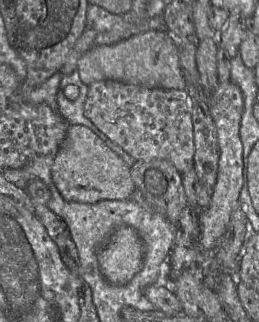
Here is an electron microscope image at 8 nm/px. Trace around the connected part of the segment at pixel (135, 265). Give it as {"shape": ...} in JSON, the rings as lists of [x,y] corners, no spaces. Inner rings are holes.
{"shape":[[[119,227],[98,250],[97,259],[100,272],[109,283],[125,285],[143,266],[142,239],[134,228]]]}

